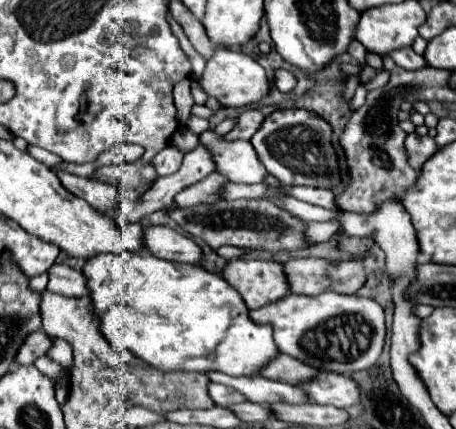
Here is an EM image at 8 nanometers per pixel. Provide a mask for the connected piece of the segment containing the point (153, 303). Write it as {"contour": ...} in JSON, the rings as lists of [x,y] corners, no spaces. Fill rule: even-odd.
{"contour":[[[99,253],[99,257],[91,257],[87,259],[85,267],[85,281],[87,281],[87,289],[89,289],[89,297],[91,297],[91,305],[93,305],[93,313],[99,317],[101,321],[101,333],[103,337],[107,337],[109,345],[117,347],[117,349],[127,349],[133,355],[141,357],[145,363],[163,369],[163,371],[199,371],[199,373],[207,373],[207,371],[223,371],[227,375],[257,375],[259,369],[263,369],[279,351],[277,345],[273,341],[273,329],[269,325],[257,325],[249,319],[249,309],[243,303],[241,295],[227,285],[227,281],[215,273],[205,271],[201,265],[189,265],[189,263],[175,263],[175,261],[165,261],[159,259],[151,253]]]}

